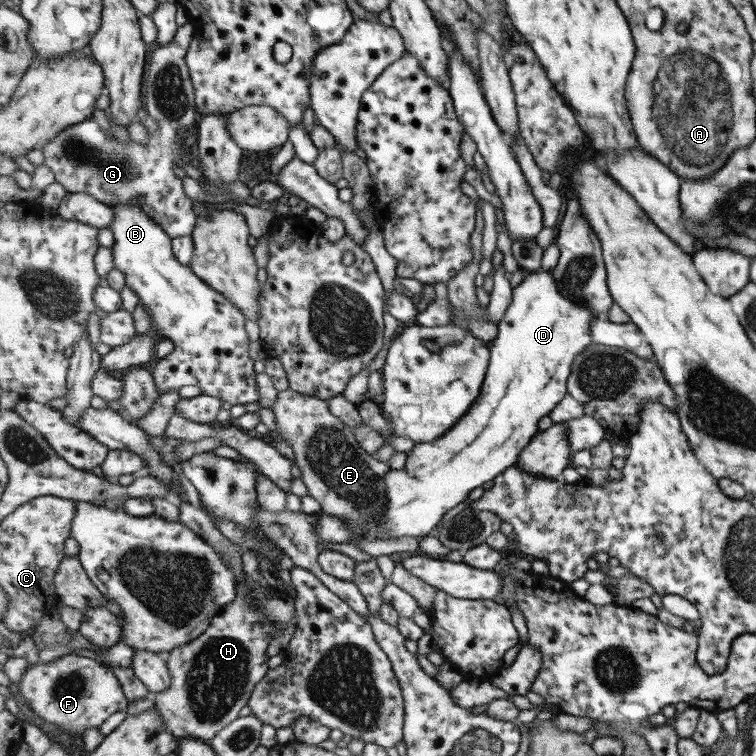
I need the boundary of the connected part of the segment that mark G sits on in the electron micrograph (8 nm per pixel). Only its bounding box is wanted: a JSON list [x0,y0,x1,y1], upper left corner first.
[41,22,198,239]

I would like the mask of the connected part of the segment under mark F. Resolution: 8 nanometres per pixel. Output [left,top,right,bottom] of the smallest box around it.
[18,653,130,737]

